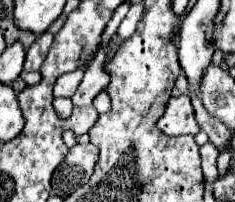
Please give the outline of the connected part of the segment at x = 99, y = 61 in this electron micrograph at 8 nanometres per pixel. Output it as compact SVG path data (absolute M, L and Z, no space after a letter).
M107 42L99 48L97 56L89 64L89 68L85 70L85 76L83 76L77 92L71 96L75 106L89 106L93 102L93 98L109 86L109 72L105 66L109 52L111 52L111 44Z

